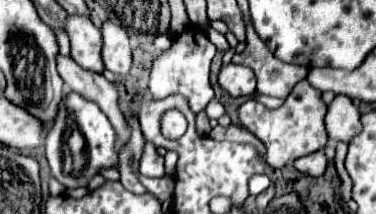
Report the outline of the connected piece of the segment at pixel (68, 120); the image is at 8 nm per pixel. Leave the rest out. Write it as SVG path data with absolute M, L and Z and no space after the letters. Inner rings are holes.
M67 92L67 98L65 98L65 102L63 102L59 114L57 114L57 120L55 120L55 124L51 126L51 130L47 132L47 138L45 138L45 156L47 156L47 162L49 162L49 168L51 168L53 178L57 178L65 188L87 186L89 180L91 180L99 170L117 166L117 162L119 162L117 148L115 148L115 132L113 132L111 124L107 122L107 116L105 116L93 102L87 102L85 98L79 98L79 94L75 94L75 92ZM73 126L75 126L75 128L83 134L83 138L85 138L85 150L83 150L83 154L85 154L85 166L83 166L83 170L81 170L77 176L61 172L61 170L63 170L63 168L61 168L61 166L63 166L63 150L61 150L61 146L63 146L63 140L65 140L65 132L67 132L69 128L73 128Z

